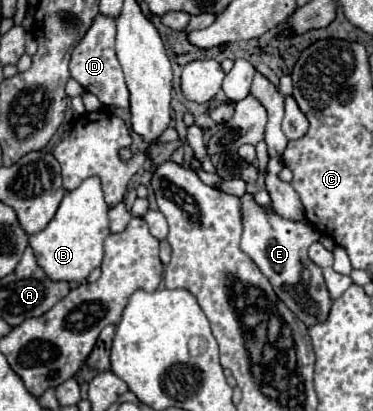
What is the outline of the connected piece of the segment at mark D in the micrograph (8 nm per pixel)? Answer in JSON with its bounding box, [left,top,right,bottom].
[70,16,128,110]

